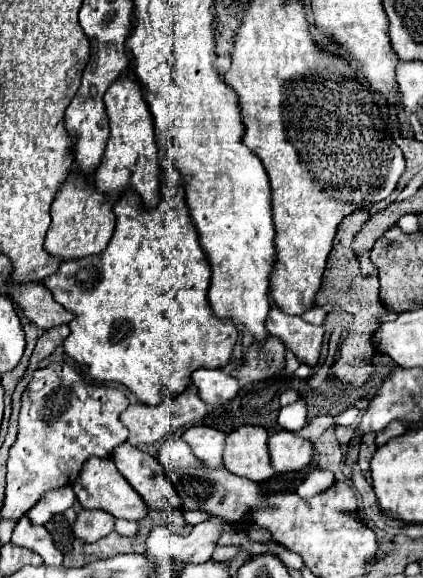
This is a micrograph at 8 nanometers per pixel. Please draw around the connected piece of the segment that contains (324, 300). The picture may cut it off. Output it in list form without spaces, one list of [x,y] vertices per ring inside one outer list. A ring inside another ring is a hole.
[[[362,208],[362,210],[356,210],[354,214],[350,214],[348,218],[344,218],[340,222],[336,238],[334,238],[334,248],[330,252],[328,266],[326,266],[326,272],[324,272],[324,282],[322,282],[322,288],[316,294],[316,304],[324,312],[348,312],[354,318],[352,332],[342,342],[338,360],[332,366],[334,376],[338,374],[338,368],[356,368],[356,358],[354,356],[358,356],[362,352],[366,352],[366,354],[368,352],[378,352],[372,344],[372,334],[382,324],[382,304],[378,300],[380,284],[378,284],[378,278],[374,278],[374,276],[362,276],[358,256],[354,254],[354,248],[352,248],[354,236],[358,234],[358,230],[362,228],[362,224],[366,220],[368,220],[368,212]]]

